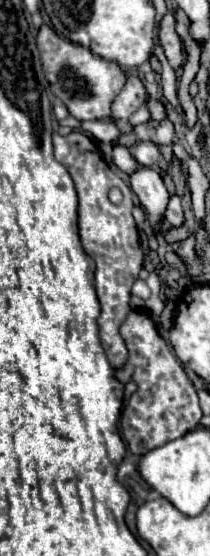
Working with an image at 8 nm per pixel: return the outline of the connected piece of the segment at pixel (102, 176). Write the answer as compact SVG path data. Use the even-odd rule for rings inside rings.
M54 132L54 156L58 162L62 162L78 192L78 226L80 226L80 240L86 250L86 254L96 262L96 276L94 286L96 294L102 306L102 314L98 318L100 328L100 344L108 356L108 362L112 368L122 368L126 362L126 346L122 336L118 334L118 328L122 320L126 318L126 312L130 312L130 288L134 280L138 278L138 272L142 268L142 250L138 242L138 230L132 218L132 190L124 184L122 178L118 178L108 164L104 162L102 154L98 152L96 144L84 136L82 132L72 132L68 136L60 136ZM118 186L124 194L122 204L112 204L108 200L108 190Z

